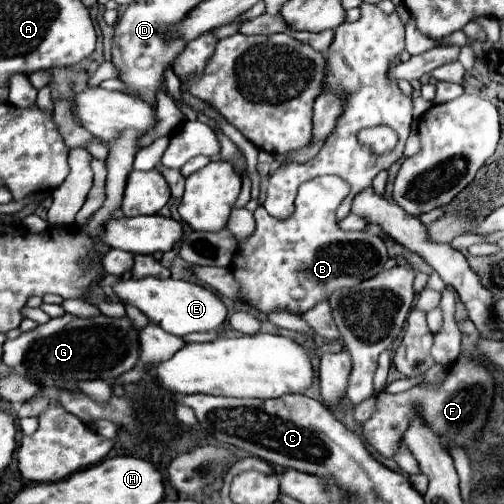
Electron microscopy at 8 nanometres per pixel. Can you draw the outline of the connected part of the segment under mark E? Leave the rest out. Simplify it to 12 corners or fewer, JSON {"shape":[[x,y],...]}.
{"shape":[[121,279],[115,293],[167,333],[219,329],[227,307],[177,279]]}

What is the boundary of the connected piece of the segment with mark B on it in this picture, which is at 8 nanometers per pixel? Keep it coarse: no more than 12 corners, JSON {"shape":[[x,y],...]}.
{"shape":[[349,183],[299,187],[287,219],[255,211],[231,259],[237,301],[303,315],[389,259],[343,231]]}

